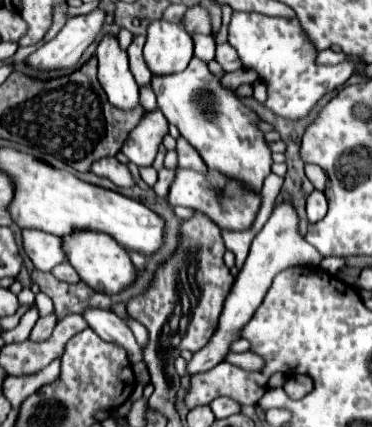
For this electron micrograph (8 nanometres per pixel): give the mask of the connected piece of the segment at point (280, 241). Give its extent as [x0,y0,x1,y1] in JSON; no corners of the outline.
[188,203,324,375]

